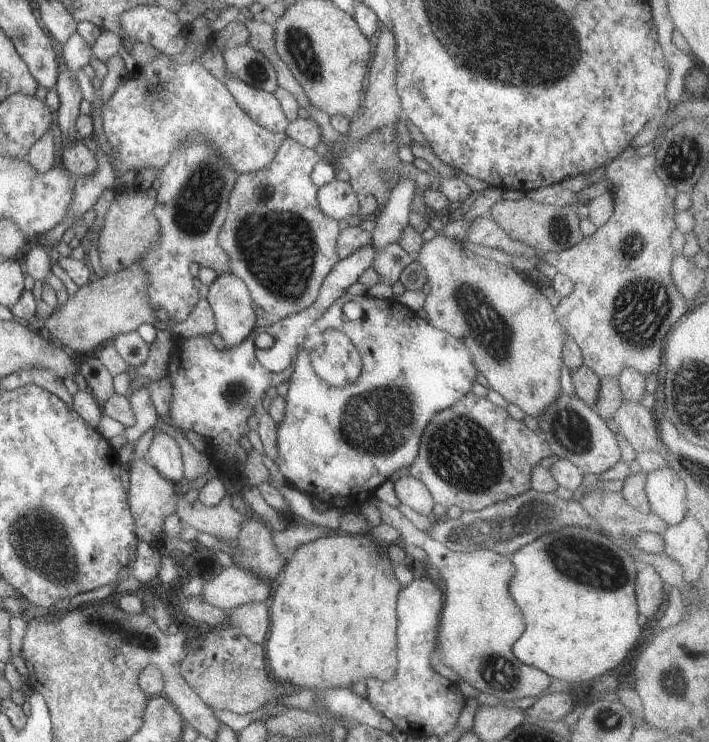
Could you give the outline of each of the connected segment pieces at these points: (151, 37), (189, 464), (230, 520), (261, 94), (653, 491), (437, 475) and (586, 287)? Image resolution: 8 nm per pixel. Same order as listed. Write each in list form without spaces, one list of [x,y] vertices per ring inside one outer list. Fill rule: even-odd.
[[[140,5],[120,17],[123,36],[151,44],[169,57],[185,49],[189,26],[178,21],[175,12],[154,5]]]
[[[158,418],[157,425],[162,432],[176,440],[180,446],[182,453],[182,468],[184,469],[183,478],[195,480],[198,477],[204,476],[208,472],[208,467],[211,464],[210,458],[206,454],[198,452],[194,446],[188,441],[187,437],[178,428],[169,424],[165,419]]]
[[[227,494],[213,507],[207,507],[200,501],[193,505],[179,496],[177,515],[184,526],[192,526],[199,532],[214,534],[219,539],[231,541],[240,534],[246,516],[232,506],[232,496]]]
[[[227,70],[226,78],[226,86],[230,94],[235,98],[238,106],[241,106],[241,109],[246,111],[251,119],[254,119],[254,122],[271,133],[281,133],[287,130],[290,122],[284,115],[280,101],[273,93],[267,93],[244,81],[236,80],[227,74]]]
[[[668,464],[647,475],[645,491],[650,512],[658,515],[665,526],[677,525],[690,513],[687,488],[679,474]]]
[[[468,393],[448,410],[436,414],[430,426],[426,426],[418,456],[409,466],[409,474],[426,485],[435,504],[442,504],[447,509],[458,505],[463,511],[479,511],[530,490],[532,469],[551,454],[538,430],[531,430],[524,422],[515,420],[505,408],[494,405],[488,398]]]
[[[661,140],[655,149],[653,149],[651,154],[642,157],[638,156],[636,153],[636,148],[630,146],[622,154],[620,154],[616,160],[610,161],[609,164],[605,166],[605,176],[602,178],[601,184],[608,186],[608,182],[610,182],[613,186],[613,190],[610,190],[610,194],[613,195],[615,200],[614,212],[612,213],[610,220],[604,226],[597,227],[596,233],[590,237],[583,237],[582,241],[580,241],[577,245],[571,246],[569,249],[558,252],[540,252],[538,249],[524,244],[522,241],[510,238],[510,236],[508,236],[508,234],[506,234],[504,230],[502,230],[502,228],[494,222],[494,219],[490,215],[486,214],[474,220],[467,234],[467,239],[471,243],[490,247],[517,257],[541,259],[550,264],[550,266],[554,266],[558,273],[565,274],[573,282],[574,287],[572,292],[569,295],[564,296],[562,300],[554,307],[554,310],[557,314],[558,322],[564,327],[564,330],[566,330],[568,336],[572,337],[578,343],[583,358],[583,364],[590,368],[590,370],[593,370],[602,379],[618,379],[621,372],[625,368],[637,370],[645,377],[648,376],[648,374],[654,374],[654,372],[660,374],[663,366],[662,340],[664,340],[666,332],[670,330],[670,326],[674,326],[674,322],[678,322],[678,320],[684,316],[684,312],[688,312],[692,308],[692,305],[687,302],[687,300],[682,296],[682,293],[678,290],[678,287],[674,286],[674,282],[672,282],[673,278],[671,275],[671,264],[676,252],[670,244],[670,236],[672,236],[674,229],[677,228],[676,223],[674,223],[676,213],[674,211],[674,200],[666,195],[667,186],[660,180],[660,178],[658,178],[655,171],[655,150],[658,148],[660,143]]]

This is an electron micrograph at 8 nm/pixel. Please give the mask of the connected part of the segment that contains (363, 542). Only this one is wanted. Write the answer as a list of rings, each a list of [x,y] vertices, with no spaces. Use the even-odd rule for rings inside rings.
[[[336,534],[300,545],[273,582],[269,633],[264,641],[269,673],[282,683],[323,691],[350,688],[354,682],[394,678],[397,657],[397,598],[401,589],[382,545],[370,536]]]

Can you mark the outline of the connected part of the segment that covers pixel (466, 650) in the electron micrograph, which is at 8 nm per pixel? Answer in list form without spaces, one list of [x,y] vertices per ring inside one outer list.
[[[378,498],[374,499],[374,504],[380,512],[381,522],[400,531],[400,542],[425,549],[428,556],[426,566],[432,566],[434,575],[442,578],[446,584],[435,647],[444,664],[479,692],[502,696],[506,703],[546,694],[552,677],[520,662],[512,654],[512,644],[522,636],[526,625],[522,611],[512,602],[512,595],[508,592],[514,576],[511,559],[490,549],[478,548],[466,553],[451,551],[438,540],[430,538],[426,532],[417,529],[396,507]]]

